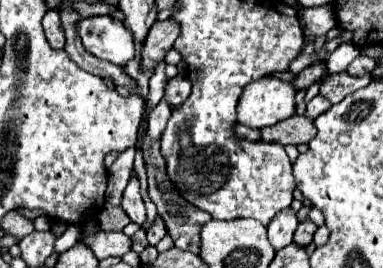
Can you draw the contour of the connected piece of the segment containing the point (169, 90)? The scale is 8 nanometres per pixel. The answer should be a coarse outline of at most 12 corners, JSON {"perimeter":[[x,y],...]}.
{"perimeter":[[186,75],[168,79],[164,99],[172,109],[190,95]]}

